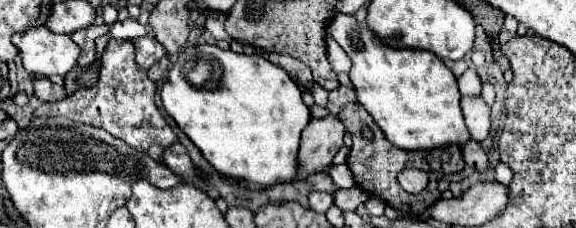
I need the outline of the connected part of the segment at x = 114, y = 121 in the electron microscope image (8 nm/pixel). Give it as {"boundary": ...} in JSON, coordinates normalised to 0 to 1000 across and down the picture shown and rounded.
{"boundary":[[[191,171],[177,241],[177,320],[174,320],[170,373],[160,390],[128,399],[111,443],[76,452],[59,487],[59,504],[63,513],[108,504],[125,531],[181,566],[198,601],[219,618],[226,645],[257,671],[271,706],[281,706],[285,654],[309,610],[295,566],[295,548],[288,539],[288,522],[281,513],[281,496],[274,487],[267,452],[267,399],[271,399],[271,373],[257,346],[253,311],[240,303],[233,276],[233,197],[226,180]]]}

